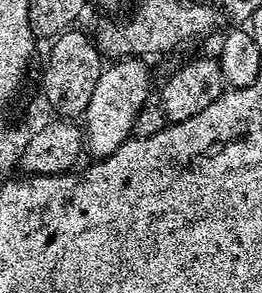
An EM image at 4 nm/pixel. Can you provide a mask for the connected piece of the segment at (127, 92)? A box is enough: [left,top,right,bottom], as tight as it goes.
[83,58,150,158]

